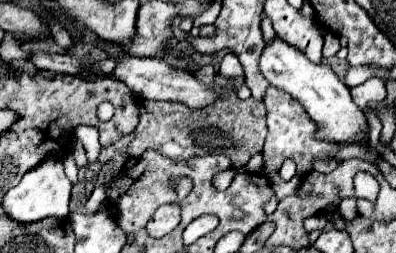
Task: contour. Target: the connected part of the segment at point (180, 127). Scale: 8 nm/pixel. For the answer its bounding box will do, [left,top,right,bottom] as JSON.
[128,66,266,166]

